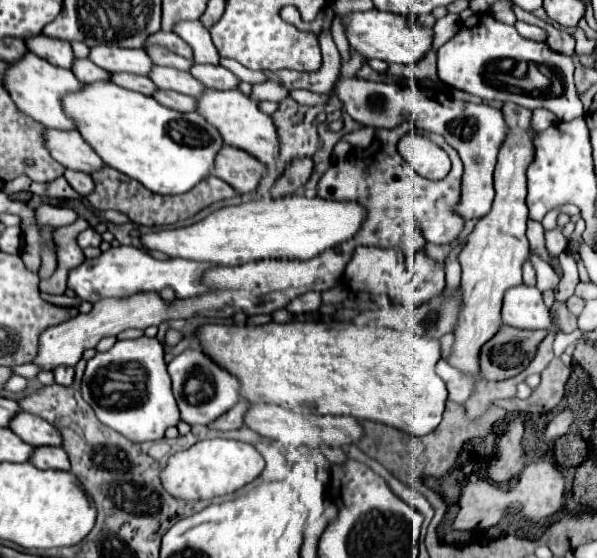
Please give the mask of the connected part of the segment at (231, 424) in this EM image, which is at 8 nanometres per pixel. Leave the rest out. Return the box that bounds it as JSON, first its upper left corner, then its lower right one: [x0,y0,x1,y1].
[211,400,247,430]

